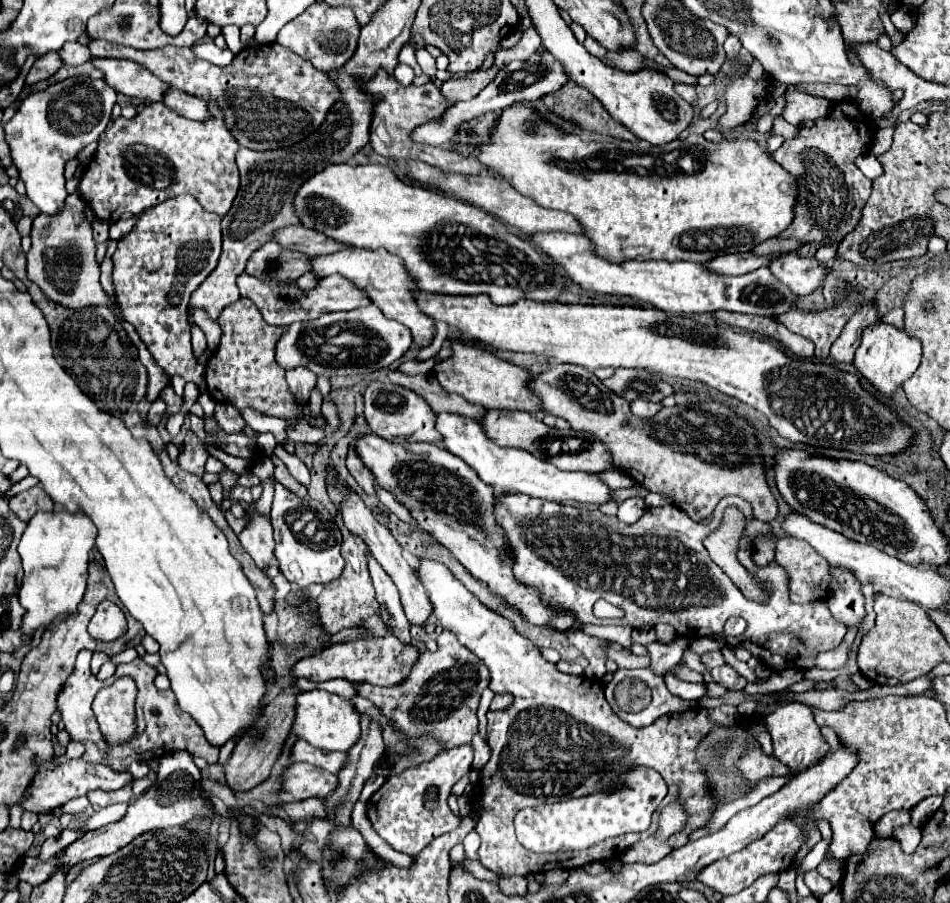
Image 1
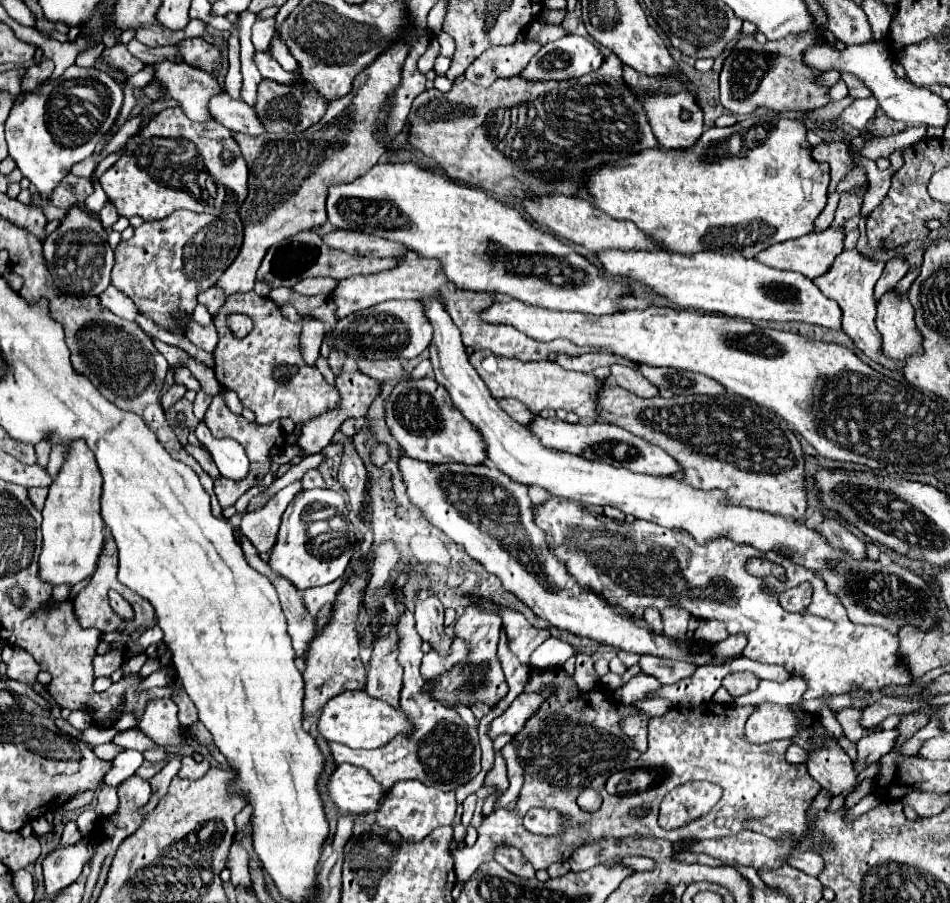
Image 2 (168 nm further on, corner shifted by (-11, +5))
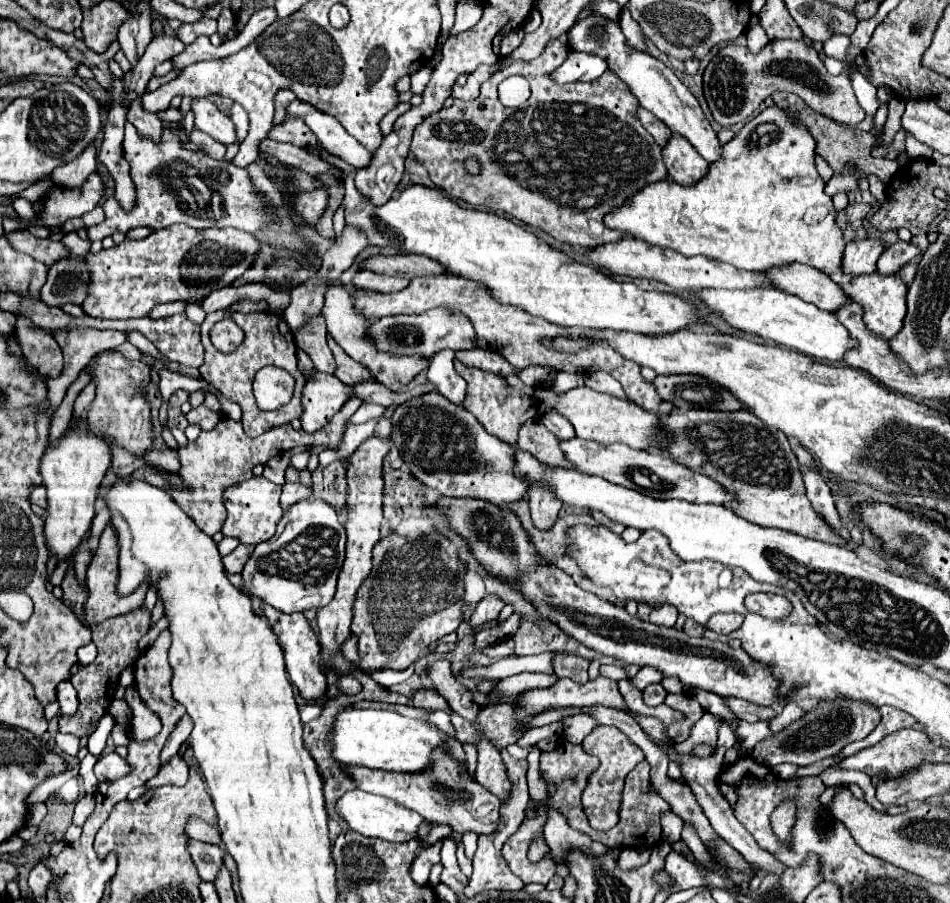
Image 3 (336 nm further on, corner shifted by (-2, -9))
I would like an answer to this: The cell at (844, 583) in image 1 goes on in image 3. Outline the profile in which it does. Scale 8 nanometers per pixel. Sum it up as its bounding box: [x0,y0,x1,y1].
[801,466,851,542]

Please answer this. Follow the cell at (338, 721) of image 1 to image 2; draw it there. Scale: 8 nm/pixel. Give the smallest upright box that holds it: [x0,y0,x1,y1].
[318,690,414,750]

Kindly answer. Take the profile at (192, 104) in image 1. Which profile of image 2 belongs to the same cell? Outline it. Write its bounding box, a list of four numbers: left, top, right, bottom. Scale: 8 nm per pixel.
[210,92,266,136]

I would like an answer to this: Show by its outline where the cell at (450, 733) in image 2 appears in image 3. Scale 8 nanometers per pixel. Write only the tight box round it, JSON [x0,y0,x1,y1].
[343,746,501,836]

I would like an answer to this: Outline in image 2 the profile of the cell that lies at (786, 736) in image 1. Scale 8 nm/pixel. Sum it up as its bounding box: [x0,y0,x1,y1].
[806,736,858,796]

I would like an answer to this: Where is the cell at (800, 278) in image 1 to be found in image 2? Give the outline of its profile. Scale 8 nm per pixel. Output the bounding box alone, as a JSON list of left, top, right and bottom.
[814,248,904,370]

